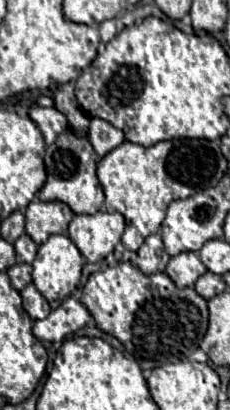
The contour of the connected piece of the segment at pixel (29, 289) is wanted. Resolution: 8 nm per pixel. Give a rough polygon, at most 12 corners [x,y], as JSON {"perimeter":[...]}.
{"perimeter":[[33,283],[23,291],[23,307],[33,321],[51,313]]}

